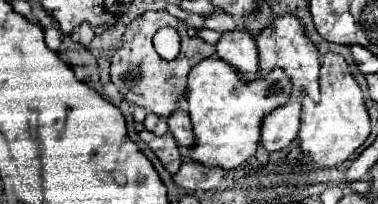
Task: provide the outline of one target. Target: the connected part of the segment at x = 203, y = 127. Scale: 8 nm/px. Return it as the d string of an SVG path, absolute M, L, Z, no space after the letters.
M217 56L205 58L191 68L187 88L189 116L195 132L195 146L189 150L189 156L205 166L221 166L225 170L241 166L255 154L261 140L263 118L293 98L293 86L285 70L275 68L267 76L245 82L235 68L227 66L227 62Z

